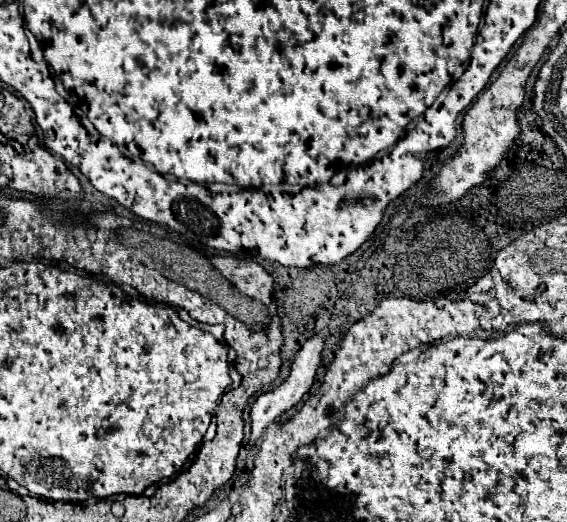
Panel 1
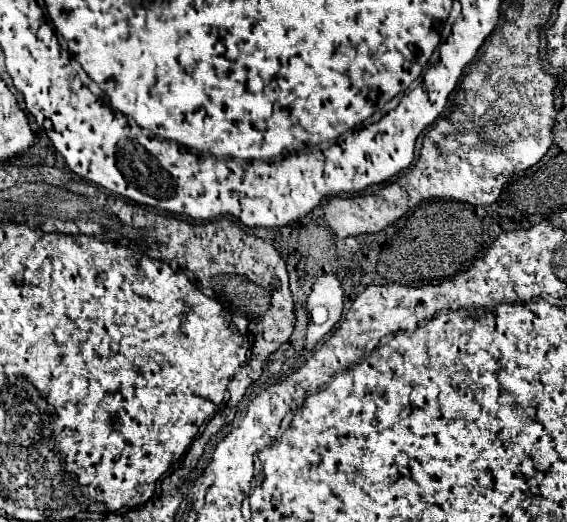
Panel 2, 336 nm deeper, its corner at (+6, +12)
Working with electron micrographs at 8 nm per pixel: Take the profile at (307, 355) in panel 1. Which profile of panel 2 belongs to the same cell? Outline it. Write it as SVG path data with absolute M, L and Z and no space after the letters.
M332 274L320 276L314 282L306 302L310 321L304 350L312 350L316 342L320 342L334 328L334 324L342 316L342 304L344 304L344 290L338 278Z

